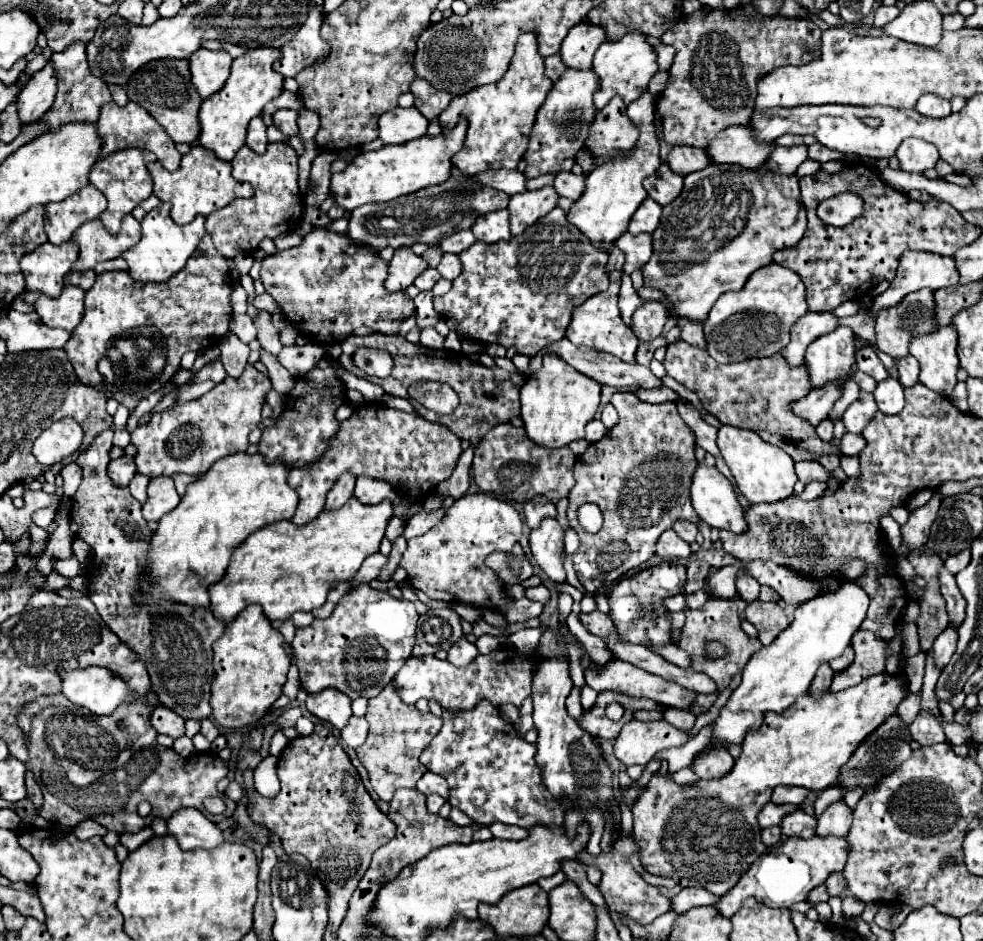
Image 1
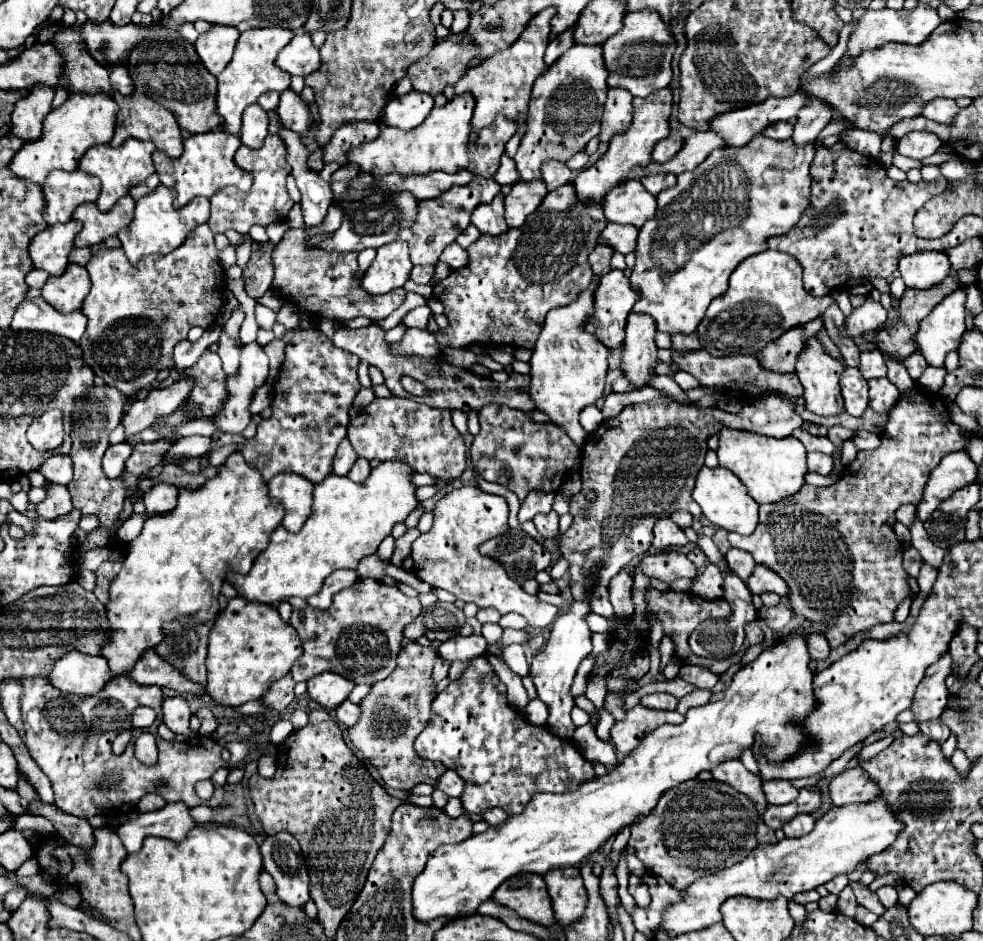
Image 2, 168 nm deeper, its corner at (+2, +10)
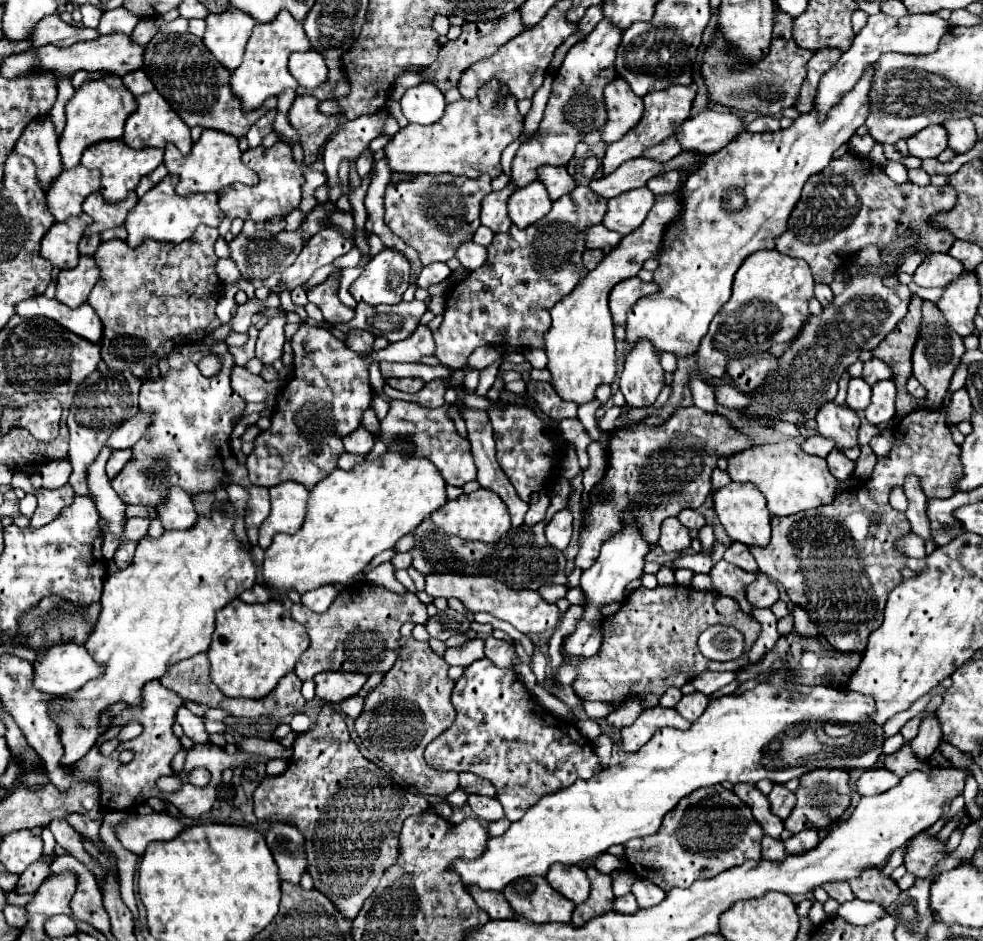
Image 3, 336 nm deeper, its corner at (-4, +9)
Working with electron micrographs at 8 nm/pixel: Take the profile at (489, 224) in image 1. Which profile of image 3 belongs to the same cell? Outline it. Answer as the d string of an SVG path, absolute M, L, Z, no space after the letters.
M507 186L499 192L491 192L487 194L487 198L483 200L483 208L481 208L481 224L491 228L495 234L497 232L507 232L511 226L509 214L507 214L507 200L513 194L513 188Z

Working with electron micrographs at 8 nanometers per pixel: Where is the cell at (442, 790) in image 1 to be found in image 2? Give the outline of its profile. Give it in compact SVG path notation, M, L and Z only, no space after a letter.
M447 771L439 777L435 787L445 791L449 797L461 797L461 793L465 789L465 781L461 779L461 775L457 771Z

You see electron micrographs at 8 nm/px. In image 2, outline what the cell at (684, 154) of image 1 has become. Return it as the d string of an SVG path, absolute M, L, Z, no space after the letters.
M669 135L669 137L661 139L661 141L655 145L651 157L653 157L653 161L657 161L657 163L665 163L665 161L669 161L681 147L683 147L681 135Z

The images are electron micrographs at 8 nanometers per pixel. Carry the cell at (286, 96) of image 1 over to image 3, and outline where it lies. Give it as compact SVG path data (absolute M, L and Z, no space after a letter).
M189 32L155 34L153 40L145 46L143 60L143 72L155 84L155 90L171 104L171 108L189 128L213 128L241 138L247 134L251 124L255 124L267 110L277 106L277 98L273 96L263 102L263 106L255 110L255 114L243 114L229 88L231 72L225 70L219 62L213 62L213 54L207 50L203 40Z

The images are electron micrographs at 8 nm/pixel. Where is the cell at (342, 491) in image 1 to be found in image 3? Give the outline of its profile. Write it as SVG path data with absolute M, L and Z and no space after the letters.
M359 426L351 434L347 434L347 438L343 438L343 446L345 446L345 452L357 452L365 456L373 448L373 434L363 426Z

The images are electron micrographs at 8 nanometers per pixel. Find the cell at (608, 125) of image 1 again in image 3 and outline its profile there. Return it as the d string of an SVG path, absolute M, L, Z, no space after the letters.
M617 78L617 82L611 82L611 86L607 86L605 102L607 102L607 126L599 132L601 136L605 132L603 140L611 144L619 140L623 134L627 134L627 130L637 126L643 114L643 100L633 94L627 82L621 82L621 78Z

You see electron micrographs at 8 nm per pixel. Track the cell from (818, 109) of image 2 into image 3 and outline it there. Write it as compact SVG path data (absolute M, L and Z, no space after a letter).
M883 12L869 16L867 24L855 36L851 48L843 52L839 62L821 76L817 96L813 102L813 110L817 112L817 122L823 124L827 120L827 112L841 102L841 98L859 82L865 68L879 60L885 52L899 52L899 54L931 54L937 50L941 36L949 30L949 22L937 14L911 14L905 18L893 18Z

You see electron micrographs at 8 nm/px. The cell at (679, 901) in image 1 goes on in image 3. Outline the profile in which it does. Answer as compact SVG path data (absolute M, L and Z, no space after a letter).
M627 894L627 896L621 896L621 898L615 898L615 910L623 912L623 914L635 914L639 910L635 896Z

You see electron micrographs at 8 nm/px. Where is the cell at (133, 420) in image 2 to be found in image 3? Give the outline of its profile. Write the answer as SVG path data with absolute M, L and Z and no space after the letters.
M139 410L133 418L129 418L127 422L123 422L113 434L111 440L107 440L107 446L119 450L119 448L133 448L133 444L145 434L145 430L149 428L153 420L153 414L147 414L143 410Z

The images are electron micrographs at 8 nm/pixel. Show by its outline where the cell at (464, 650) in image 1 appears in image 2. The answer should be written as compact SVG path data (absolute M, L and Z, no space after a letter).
M455 635L455 637L447 639L445 643L441 643L439 655L447 661L467 663L479 655L485 655L485 649L487 649L487 641L483 635L469 635L469 637Z

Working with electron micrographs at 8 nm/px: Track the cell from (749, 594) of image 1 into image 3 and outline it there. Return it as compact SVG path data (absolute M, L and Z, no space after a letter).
M733 542L733 544L727 548L727 552L723 554L723 560L727 560L727 562L731 562L731 564L735 564L735 566L751 572L751 574L757 574L757 572L759 572L755 558L751 556L749 548L747 548L745 544L741 544L741 542Z

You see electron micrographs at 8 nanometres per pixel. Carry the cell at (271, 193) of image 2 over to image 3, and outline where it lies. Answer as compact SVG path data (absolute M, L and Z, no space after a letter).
M279 140L271 148L259 146L259 148L249 148L243 152L243 162L251 170L257 172L259 184L257 186L227 186L219 192L219 208L223 210L225 218L235 220L255 220L255 222L267 222L275 216L287 216L293 208L299 206L301 202L301 184L303 184L303 174L299 166L293 160L293 150L287 142Z

